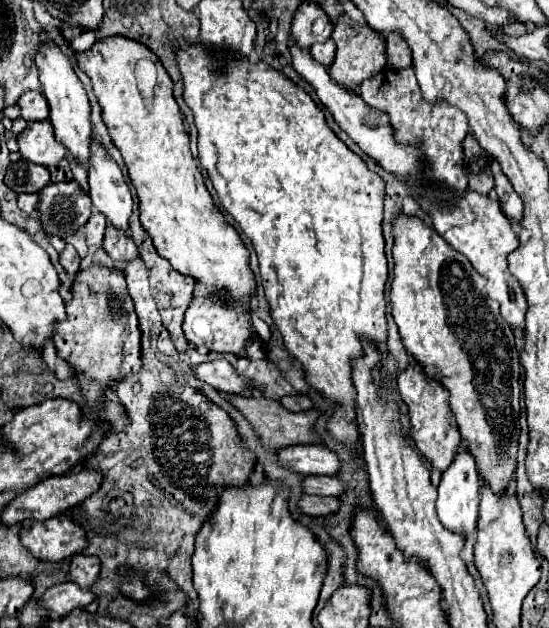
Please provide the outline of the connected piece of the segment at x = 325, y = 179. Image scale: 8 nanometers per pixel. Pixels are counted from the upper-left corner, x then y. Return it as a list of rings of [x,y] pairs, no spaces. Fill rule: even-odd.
[[[182,44],[178,48],[176,60],[184,78],[184,100],[186,104],[192,108],[194,112],[194,120],[198,126],[198,158],[200,164],[206,168],[214,190],[218,192],[218,198],[222,202],[222,206],[228,210],[228,214],[240,224],[242,232],[252,240],[252,246],[258,254],[258,262],[260,262],[260,278],[262,278],[262,286],[266,292],[266,300],[270,304],[270,314],[274,324],[278,326],[282,338],[284,338],[284,350],[296,358],[302,364],[302,370],[306,374],[306,382],[308,386],[312,386],[316,392],[320,392],[330,404],[338,404],[334,406],[334,414],[326,424],[326,430],[330,432],[330,436],[338,442],[342,442],[352,454],[358,452],[358,442],[360,442],[360,428],[358,428],[358,420],[356,420],[356,388],[352,382],[352,360],[358,360],[360,356],[364,356],[364,348],[362,348],[362,340],[368,340],[376,346],[386,344],[388,340],[388,324],[386,324],[386,300],[384,300],[384,290],[386,290],[386,282],[388,282],[388,262],[386,262],[386,254],[384,254],[384,236],[382,236],[382,208],[384,208],[384,186],[386,182],[372,172],[366,162],[354,154],[326,124],[324,120],[324,112],[314,104],[314,100],[300,88],[296,86],[292,80],[288,80],[282,72],[270,68],[264,62],[248,62],[248,60],[228,60],[224,64],[222,72],[214,72],[212,70],[212,54],[208,54],[210,50],[206,46],[200,44]]]

